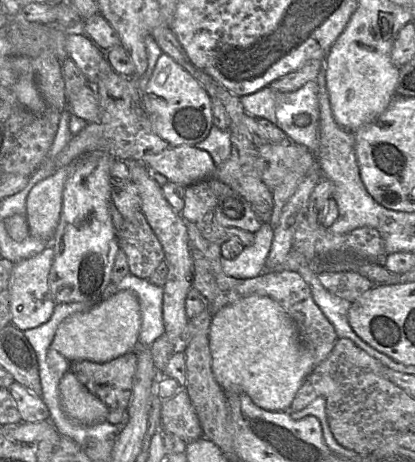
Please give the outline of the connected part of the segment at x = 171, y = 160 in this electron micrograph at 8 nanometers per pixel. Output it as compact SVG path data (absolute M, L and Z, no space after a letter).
M169 145L156 155L143 157L141 162L153 173L160 173L185 187L216 172L216 165L207 151L188 145Z

